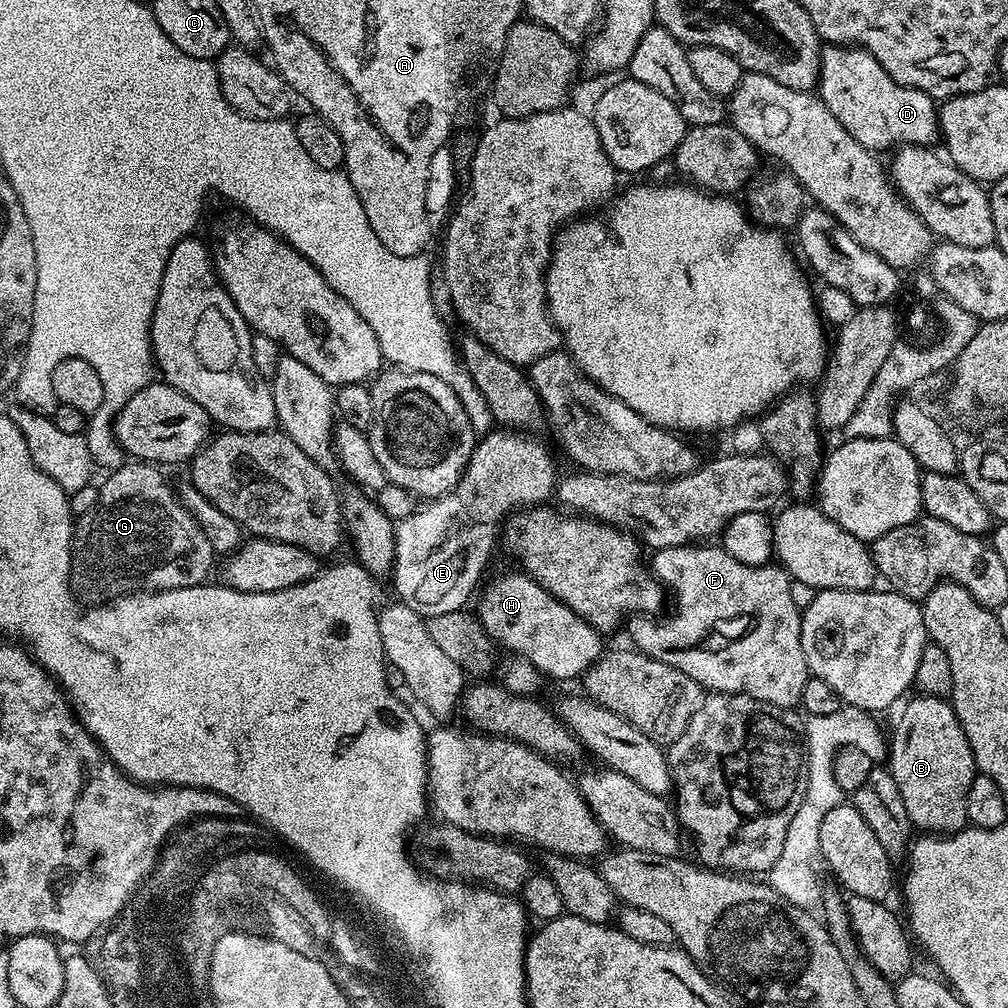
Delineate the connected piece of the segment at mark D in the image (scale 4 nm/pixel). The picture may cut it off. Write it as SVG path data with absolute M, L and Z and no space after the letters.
M828 46L820 53L820 82L818 85L818 95L821 100L824 101L824 105L830 110L830 114L834 114L834 118L838 118L838 122L842 122L842 126L850 134L850 138L854 138L862 146L871 148L873 152L880 154L883 153L883 148L887 150L895 149L897 146L903 146L906 144L919 144L921 146L932 146L941 139L940 135L940 118L938 115L937 101L933 100L931 96L928 96L922 90L917 88L907 88L905 84L896 84L894 78L890 78L890 74L886 74L886 70L882 70L882 66L876 61L873 56L862 48L855 46Z

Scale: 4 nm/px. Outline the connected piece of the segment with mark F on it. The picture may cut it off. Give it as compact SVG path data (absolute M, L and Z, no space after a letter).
M683 544L682 546L674 546L673 548L662 548L655 553L656 556L650 560L650 571L661 585L676 599L676 605L672 608L669 616L661 615L659 618L653 618L648 614L636 614L627 621L628 636L631 647L638 652L645 652L650 658L654 658L658 662L666 662L670 666L674 666L674 670L682 670L682 674L686 674L690 678L694 678L694 682L698 682L700 687L713 692L729 692L730 694L746 694L750 698L758 698L762 702L770 702L770 706L782 706L783 708L795 709L799 705L802 698L802 686L806 686L810 671L806 660L806 654L803 653L802 646L802 626L801 613L802 610L794 604L790 598L790 586L792 580L783 567L777 566L775 563L769 562L759 564L758 566L746 566L746 562L738 562L738 558L734 558L723 547L704 548L708 546L693 546L691 544Z

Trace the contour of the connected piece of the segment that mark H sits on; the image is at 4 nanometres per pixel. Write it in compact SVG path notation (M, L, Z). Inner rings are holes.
M527 574L519 575L504 576L481 594L480 624L499 647L501 644L509 653L529 660L549 681L583 677L602 655L601 633L574 614L570 606L554 598L537 580Z

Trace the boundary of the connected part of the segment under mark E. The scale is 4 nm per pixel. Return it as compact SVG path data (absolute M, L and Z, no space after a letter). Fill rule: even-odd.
M506 428L483 435L455 487L397 523L395 562L390 581L394 584L395 597L424 619L461 611L467 605L472 588L477 586L495 544L498 544L508 516L526 507L537 507L551 497L557 479L552 456L538 441L526 436L529 435Z

